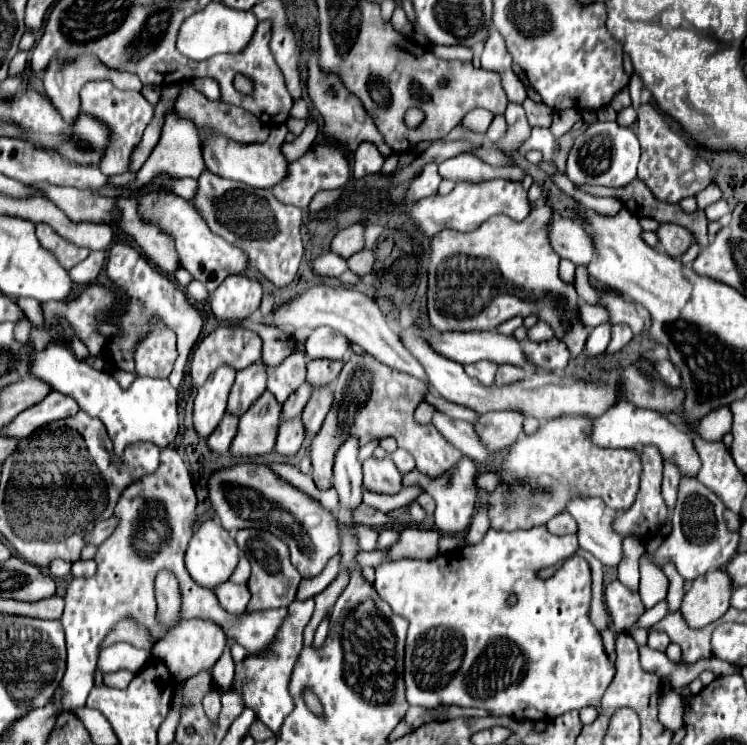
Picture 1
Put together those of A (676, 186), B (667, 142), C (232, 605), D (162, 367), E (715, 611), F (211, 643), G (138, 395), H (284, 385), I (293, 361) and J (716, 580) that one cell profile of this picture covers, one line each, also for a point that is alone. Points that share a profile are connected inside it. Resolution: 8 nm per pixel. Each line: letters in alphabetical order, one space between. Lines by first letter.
A B
C
D
E J
F
G
H I

